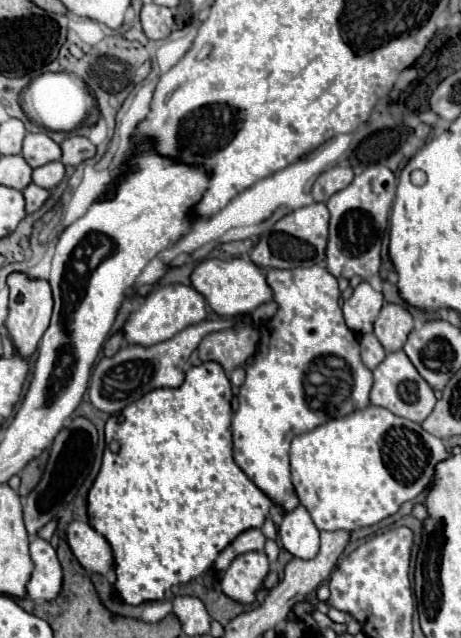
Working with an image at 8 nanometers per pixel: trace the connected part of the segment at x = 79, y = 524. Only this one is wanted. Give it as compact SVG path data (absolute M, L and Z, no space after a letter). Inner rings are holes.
M73 521L67 527L67 541L73 549L77 561L93 573L105 575L113 569L113 551L107 539L97 533L89 523L85 521Z

